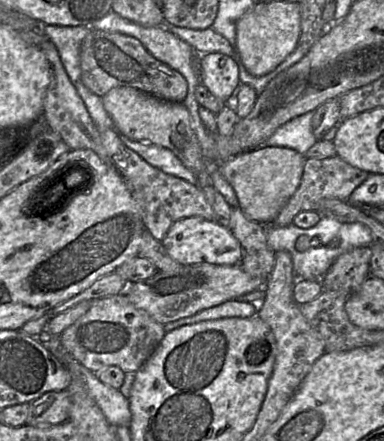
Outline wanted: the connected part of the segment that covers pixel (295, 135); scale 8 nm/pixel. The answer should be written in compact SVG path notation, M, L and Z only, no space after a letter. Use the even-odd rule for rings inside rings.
M307 112L291 119L280 126L261 146L287 147L305 155L317 142L311 126L313 116L314 112Z

